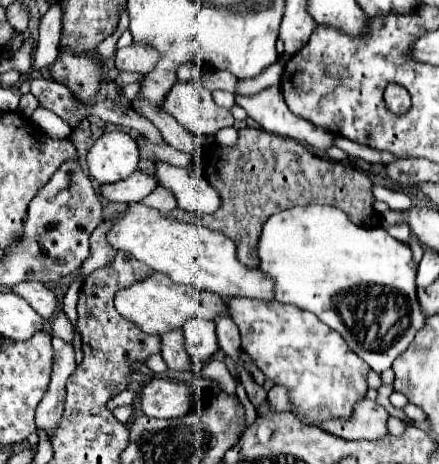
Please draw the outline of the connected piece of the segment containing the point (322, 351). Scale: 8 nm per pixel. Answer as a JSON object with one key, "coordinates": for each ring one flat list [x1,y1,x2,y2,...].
{"coordinates":[[236,298,230,300,230,316,236,322,242,338,242,350,252,358,254,366,258,366,266,380,274,382,276,386,288,388,288,400,292,404,292,414,306,426,318,426,326,420,350,420,354,414,354,404,364,400,368,392,366,376,370,366,348,348,344,338,320,322,312,312,300,310,292,304,268,304,250,298]]}

